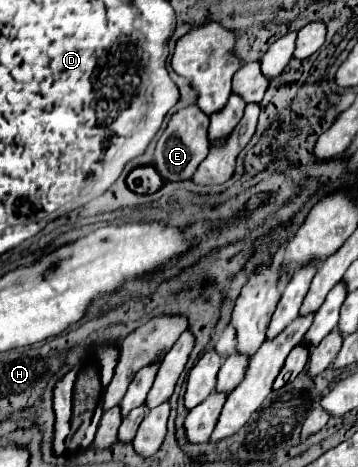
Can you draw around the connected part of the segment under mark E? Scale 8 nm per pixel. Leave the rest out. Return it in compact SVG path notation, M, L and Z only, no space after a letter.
M196 104L182 112L176 112L170 118L166 130L162 132L162 136L156 144L156 152L154 152L154 168L158 170L158 174L162 176L164 182L182 182L182 180L192 178L192 174L196 172L200 162L210 152L208 136L206 136L208 122L210 122L210 118L206 114L200 114L200 108Z

